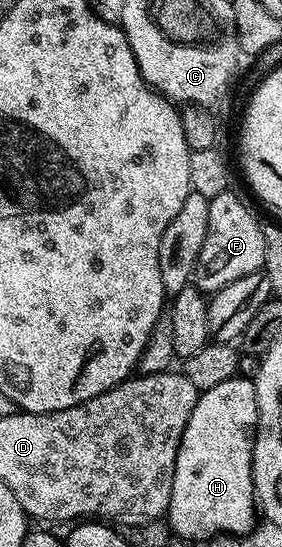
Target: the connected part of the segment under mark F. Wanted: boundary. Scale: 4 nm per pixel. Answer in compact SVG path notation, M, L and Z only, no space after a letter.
M233 190L225 191L210 200L208 209L208 237L196 261L193 286L204 293L224 289L232 281L253 271L262 271L266 261L266 246L262 223L246 208L246 203Z

